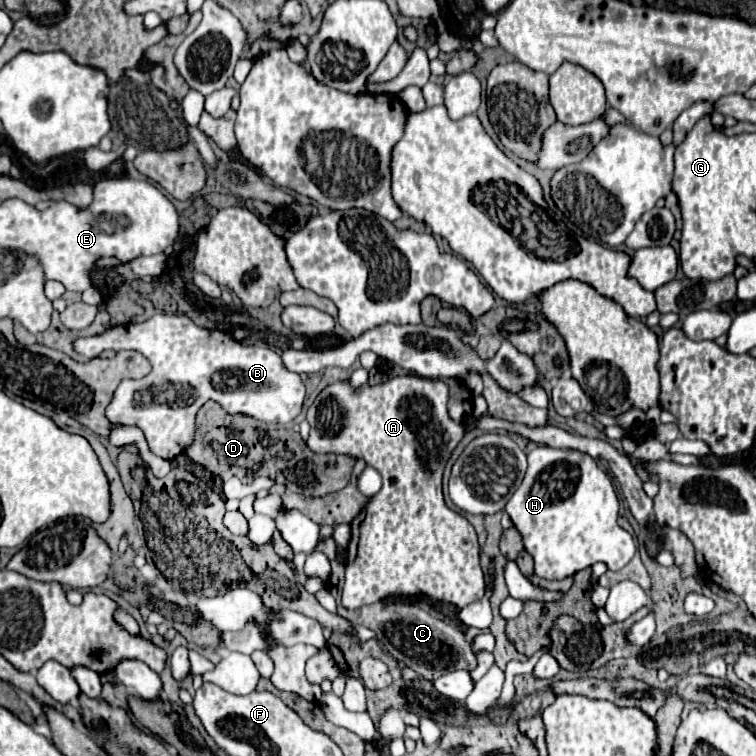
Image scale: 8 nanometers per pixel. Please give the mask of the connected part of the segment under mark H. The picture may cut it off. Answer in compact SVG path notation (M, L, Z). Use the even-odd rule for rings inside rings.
M536 446L528 452L528 470L520 488L506 504L506 513L516 530L524 538L524 548L536 562L536 574L544 580L564 580L596 562L604 562L608 570L622 570L634 556L634 538L618 526L618 496L604 470L584 452L556 450L550 446Z

